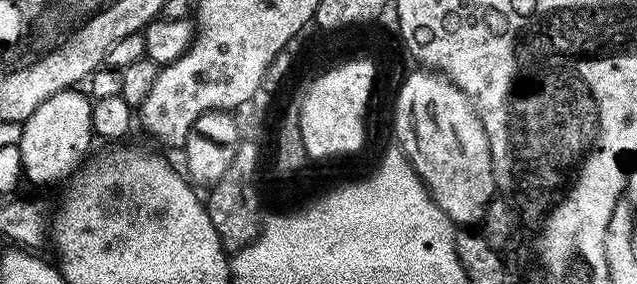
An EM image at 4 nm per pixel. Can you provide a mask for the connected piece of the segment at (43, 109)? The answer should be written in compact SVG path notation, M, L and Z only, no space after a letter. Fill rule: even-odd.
M68 90L53 94L53 98L45 98L37 110L28 120L22 121L23 133L17 139L20 150L20 162L22 164L22 175L35 184L55 184L58 180L66 181L84 163L87 151L91 148L93 141L93 129L91 127L92 101L86 100L79 90Z

